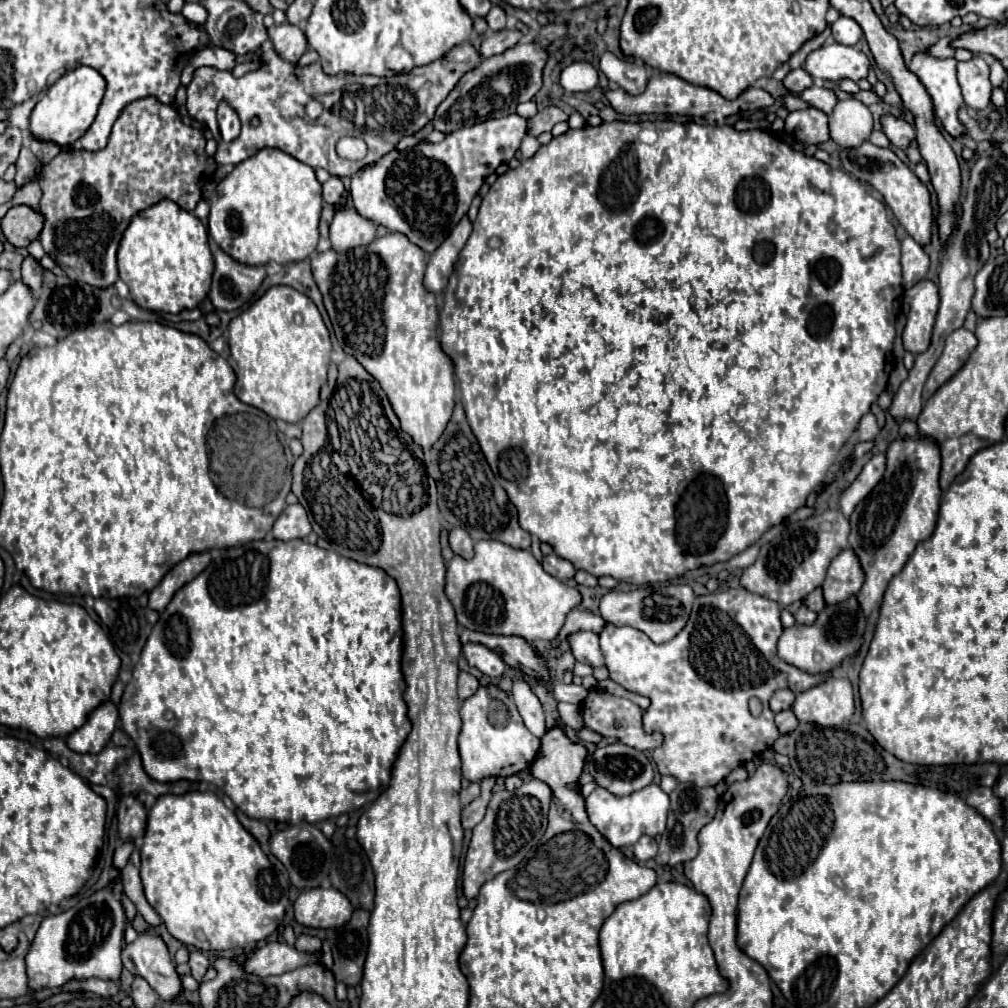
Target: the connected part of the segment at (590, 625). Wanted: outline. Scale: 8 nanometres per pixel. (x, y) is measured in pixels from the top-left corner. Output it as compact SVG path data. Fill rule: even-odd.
M575 608L575 610L569 612L569 616L565 620L565 626L561 628L559 636L553 642L549 642L549 648L559 648L563 642L567 642L567 638L571 634L575 634L579 630L593 630L593 632L599 634L603 630L603 626L605 626L605 622L603 622L601 616L595 616L591 612L581 612L581 610Z

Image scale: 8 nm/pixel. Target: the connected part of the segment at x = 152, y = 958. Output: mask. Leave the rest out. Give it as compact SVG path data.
M139 934L139 938L123 948L123 966L147 980L163 1002L175 1002L181 992L181 978L169 958L169 950L157 934Z

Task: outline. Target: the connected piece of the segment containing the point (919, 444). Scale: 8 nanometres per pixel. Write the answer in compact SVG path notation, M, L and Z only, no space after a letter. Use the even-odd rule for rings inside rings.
M895 440L887 450L887 470L883 480L875 486L875 490L871 490L871 494L865 500L861 500L855 506L853 514L849 516L849 548L859 558L859 564L865 574L865 582L857 598L867 618L873 610L881 606L883 592L889 580L905 566L915 546L927 540L935 530L941 496L939 470L941 458L939 448L933 440Z

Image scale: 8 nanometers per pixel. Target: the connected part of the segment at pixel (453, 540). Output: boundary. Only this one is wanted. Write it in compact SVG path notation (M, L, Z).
M453 528L449 532L449 546L457 556L467 558L467 560L473 558L473 542L463 528Z

